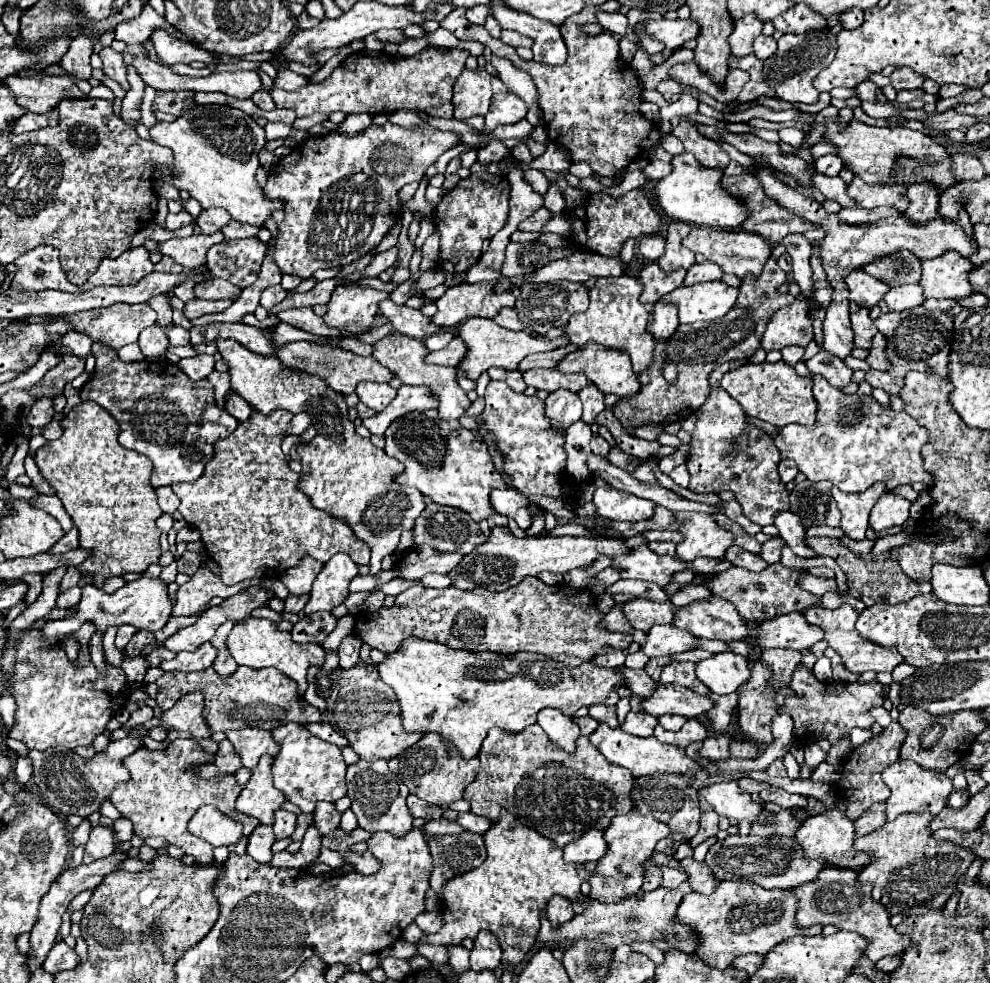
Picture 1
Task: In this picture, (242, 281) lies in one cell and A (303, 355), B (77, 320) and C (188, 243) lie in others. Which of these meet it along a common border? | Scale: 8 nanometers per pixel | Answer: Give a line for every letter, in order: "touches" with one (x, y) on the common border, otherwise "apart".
A: apart
B: apart
C: touches (210, 247)

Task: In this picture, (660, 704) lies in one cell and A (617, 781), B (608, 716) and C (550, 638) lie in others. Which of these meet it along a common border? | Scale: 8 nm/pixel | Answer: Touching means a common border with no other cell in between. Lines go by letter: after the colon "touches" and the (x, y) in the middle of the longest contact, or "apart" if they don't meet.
A: apart
B: apart
C: apart

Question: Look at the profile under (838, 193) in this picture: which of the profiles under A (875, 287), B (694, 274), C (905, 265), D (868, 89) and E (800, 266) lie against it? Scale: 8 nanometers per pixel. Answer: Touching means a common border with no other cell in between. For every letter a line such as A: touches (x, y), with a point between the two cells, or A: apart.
A: apart
B: apart
C: apart
D: apart
E: apart

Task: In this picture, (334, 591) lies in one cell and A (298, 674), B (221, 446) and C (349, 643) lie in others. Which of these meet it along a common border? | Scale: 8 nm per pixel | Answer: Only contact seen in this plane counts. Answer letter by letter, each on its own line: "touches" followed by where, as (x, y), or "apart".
A: apart
B: touches (346, 554)
C: apart

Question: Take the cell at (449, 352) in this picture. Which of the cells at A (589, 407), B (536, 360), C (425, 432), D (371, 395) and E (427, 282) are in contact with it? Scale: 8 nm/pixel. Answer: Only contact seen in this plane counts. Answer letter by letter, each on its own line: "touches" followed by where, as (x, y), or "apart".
A: apart
B: apart
C: apart
D: apart
E: apart

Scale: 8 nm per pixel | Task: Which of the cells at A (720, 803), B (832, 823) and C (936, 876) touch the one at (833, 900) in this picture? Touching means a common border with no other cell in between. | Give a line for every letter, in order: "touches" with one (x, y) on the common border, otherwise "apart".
A: apart
B: touches (841, 867)
C: touches (871, 893)

